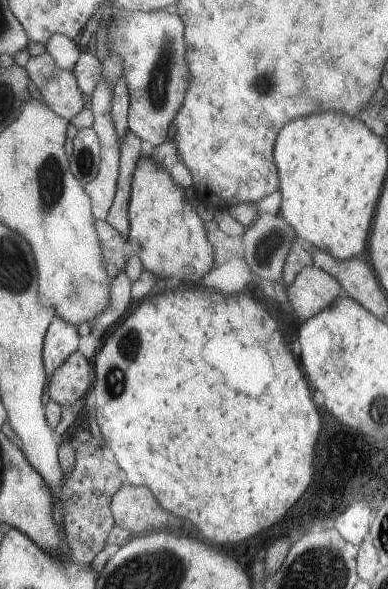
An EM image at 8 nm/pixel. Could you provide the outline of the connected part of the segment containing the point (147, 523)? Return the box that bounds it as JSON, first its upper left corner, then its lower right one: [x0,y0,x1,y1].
[109,485,182,535]

